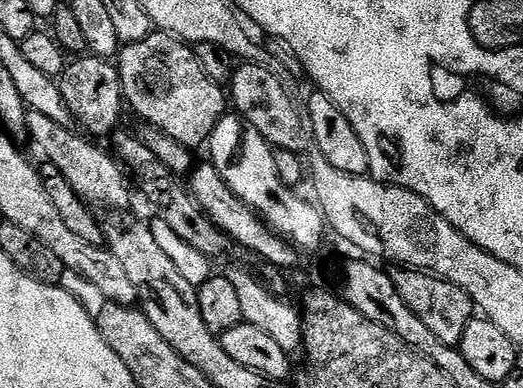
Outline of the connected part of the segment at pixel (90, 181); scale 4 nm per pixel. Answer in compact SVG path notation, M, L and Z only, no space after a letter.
M30 111L26 116L26 134L29 142L34 142L42 150L43 157L47 159L45 162L56 168L64 181L68 181L68 185L72 185L72 189L76 189L78 196L86 200L91 208L110 207L106 209L114 213L122 213L129 208L126 206L130 203L131 188L128 186L127 172L108 151L106 153L94 144L97 142L77 130L56 125L56 121L35 111Z

